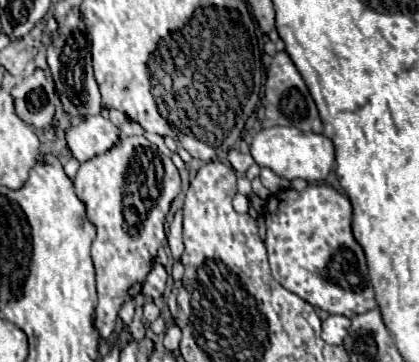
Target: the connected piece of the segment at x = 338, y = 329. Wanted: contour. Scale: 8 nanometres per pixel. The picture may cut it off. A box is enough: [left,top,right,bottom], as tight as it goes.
[321,316,351,344]

